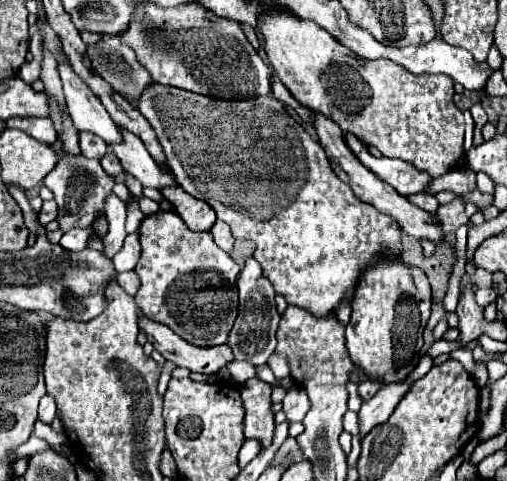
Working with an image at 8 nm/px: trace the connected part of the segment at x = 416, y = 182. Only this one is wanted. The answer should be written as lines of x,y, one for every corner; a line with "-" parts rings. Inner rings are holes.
345,134
345,140
349,148
355,152
355,156
359,156
359,162
371,172
375,172
383,182
391,184
401,196
425,192
427,184
431,182
431,176
427,176
425,172
419,172
409,162
371,156
367,146
361,140
357,140
353,134

